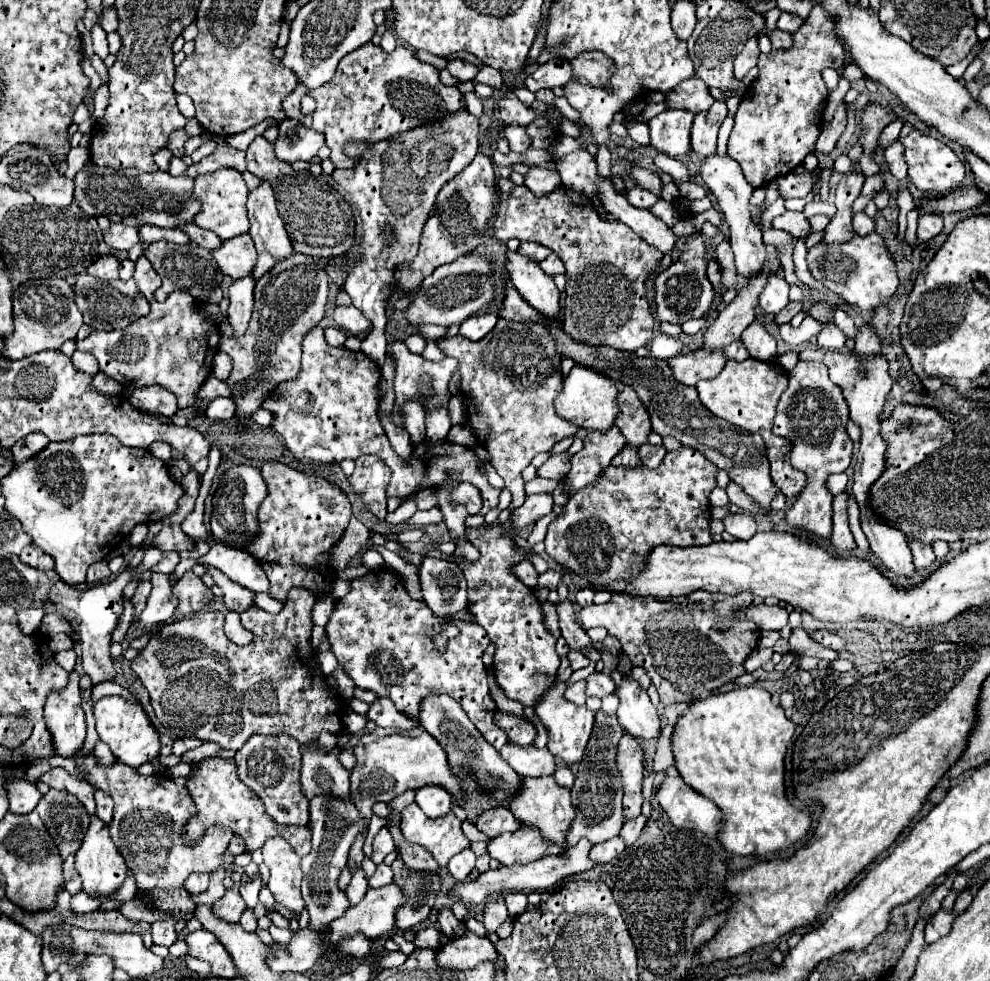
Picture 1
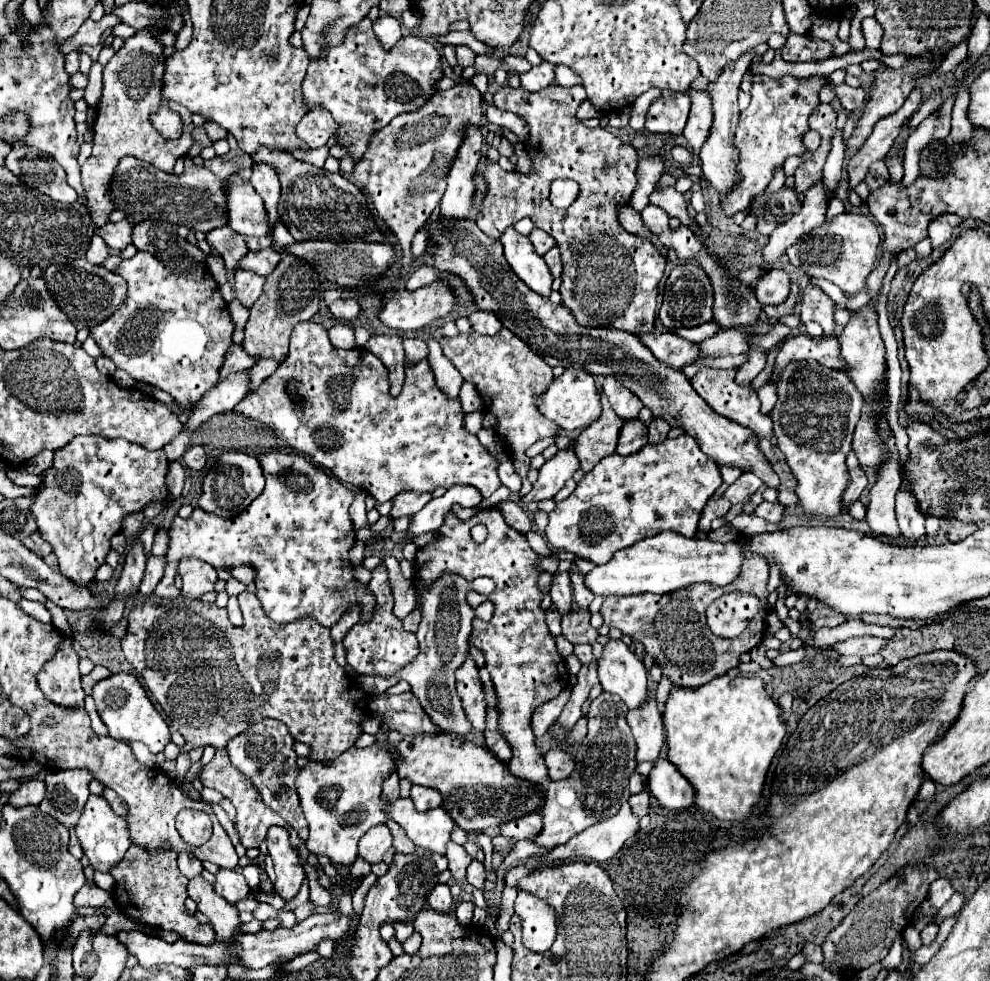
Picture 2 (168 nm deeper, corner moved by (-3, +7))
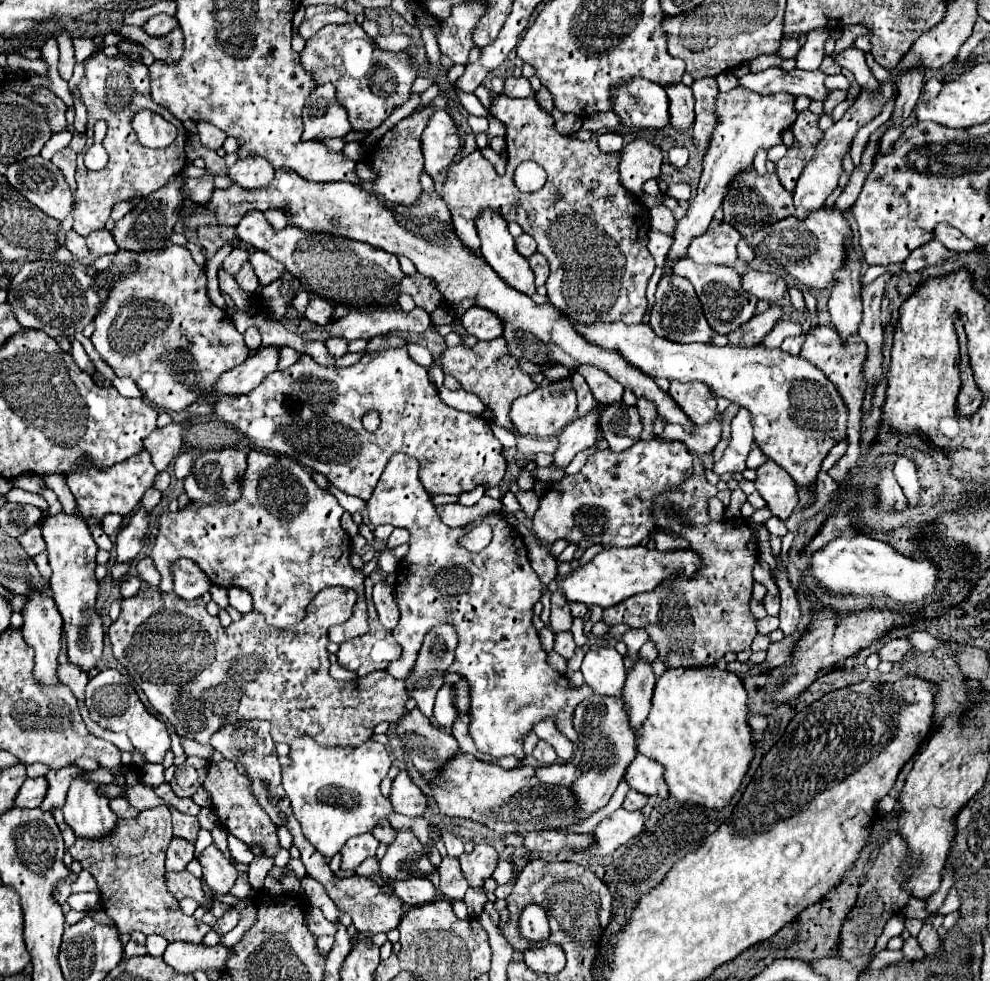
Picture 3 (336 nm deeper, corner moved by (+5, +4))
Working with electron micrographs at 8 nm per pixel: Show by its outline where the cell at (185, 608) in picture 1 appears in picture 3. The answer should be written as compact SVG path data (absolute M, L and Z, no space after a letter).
M185 558L177 560L173 564L173 574L175 574L175 594L185 600L195 600L209 592L211 588L205 572L201 572L201 568L191 560Z

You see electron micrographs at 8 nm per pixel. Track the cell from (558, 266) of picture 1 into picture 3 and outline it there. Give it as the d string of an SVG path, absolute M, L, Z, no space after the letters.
M535 252L535 254L529 258L529 266L531 266L531 270L535 272L535 284L537 284L537 286L543 286L545 280L547 280L547 276L549 276L549 264L547 264L547 260L545 260L539 252Z

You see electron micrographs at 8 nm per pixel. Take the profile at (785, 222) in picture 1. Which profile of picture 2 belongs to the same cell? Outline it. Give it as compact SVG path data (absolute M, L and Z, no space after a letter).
M785 185L777 193L763 193L755 197L751 211L757 215L757 231L761 235L771 235L777 225L789 221L793 213L801 211L801 203L797 193Z

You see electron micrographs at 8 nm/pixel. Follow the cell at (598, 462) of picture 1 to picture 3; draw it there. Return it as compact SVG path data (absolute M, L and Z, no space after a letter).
M573 372L571 380L573 380L573 388L577 392L577 412L579 412L579 416L585 416L587 412L591 412L595 408L595 398L589 392L589 386L585 384L585 380L579 372Z

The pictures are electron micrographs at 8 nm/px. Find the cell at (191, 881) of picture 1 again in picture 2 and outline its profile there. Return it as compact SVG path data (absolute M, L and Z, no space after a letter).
M181 853L179 855L179 869L181 873L187 877L187 879L193 879L193 877L199 877L203 873L203 863L193 857L193 855L187 855L187 853Z

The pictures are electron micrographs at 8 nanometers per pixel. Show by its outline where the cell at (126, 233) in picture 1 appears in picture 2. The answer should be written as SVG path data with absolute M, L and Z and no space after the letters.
M123 219L119 223L105 223L103 227L99 227L99 235L105 239L105 243L111 249L125 249L133 239L133 225Z

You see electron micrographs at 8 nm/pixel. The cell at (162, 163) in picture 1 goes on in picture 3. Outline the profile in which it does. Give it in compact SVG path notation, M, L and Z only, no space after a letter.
M173 176L169 184L159 188L157 192L143 198L127 216L115 222L113 238L121 250L133 250L133 252L159 252L167 248L169 236L173 234L173 226L177 222L177 212L181 208L183 196L181 196L181 176Z

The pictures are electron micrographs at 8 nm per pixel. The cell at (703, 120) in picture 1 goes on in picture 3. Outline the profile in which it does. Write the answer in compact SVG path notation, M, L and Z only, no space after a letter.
M669 84L665 88L669 96L669 122L677 130L685 130L693 124L695 112L693 112L693 94L691 88L685 84Z

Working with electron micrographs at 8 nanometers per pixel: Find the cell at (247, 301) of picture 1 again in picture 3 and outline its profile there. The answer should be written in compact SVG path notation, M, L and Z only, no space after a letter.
M245 262L241 266L241 270L235 274L235 280L237 280L239 288L245 290L245 292L251 292L253 294L253 292L259 290L259 280L257 280L257 276L253 272L253 266L249 262Z

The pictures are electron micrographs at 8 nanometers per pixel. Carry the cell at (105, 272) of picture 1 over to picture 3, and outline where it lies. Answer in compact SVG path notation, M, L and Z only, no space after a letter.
M69 230L69 232L67 232L65 246L67 246L67 250L69 250L75 258L87 258L87 256L89 256L89 250L87 250L87 246L85 246L85 238L79 236L75 230Z

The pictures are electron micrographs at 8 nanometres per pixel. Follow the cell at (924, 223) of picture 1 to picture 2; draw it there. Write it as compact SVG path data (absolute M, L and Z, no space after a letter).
M951 213L941 215L941 217L935 217L935 221L929 223L929 239L931 239L931 245L933 245L933 247L943 245L943 243L951 237L953 227L959 225L961 221L963 221L961 217L951 215Z

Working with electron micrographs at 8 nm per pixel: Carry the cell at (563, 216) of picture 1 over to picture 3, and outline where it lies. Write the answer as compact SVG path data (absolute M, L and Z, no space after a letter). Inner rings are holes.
M505 94L495 96L491 114L499 118L507 128L507 168L505 174L497 174L495 166L481 156L479 150L469 154L467 158L455 162L447 170L447 178L443 184L443 200L451 212L453 230L457 238L469 249L479 249L480 240L477 234L475 218L483 208L497 210L507 222L517 222L525 234L531 234L537 242L537 250L547 258L551 266L551 274L547 278L547 296L549 302L559 308L565 316L593 324L603 320L609 314L609 322L625 322L625 324L641 324L643 314L647 310L645 288L655 270L653 256L647 250L649 242L649 210L641 206L643 202L637 196L629 196L619 182L619 152L605 154L599 150L595 140L581 142L575 136L565 136L555 130L553 118L539 108L535 98L509 98ZM535 160L547 172L547 182L541 190L533 194L523 194L517 190L513 182L515 168L525 162Z

